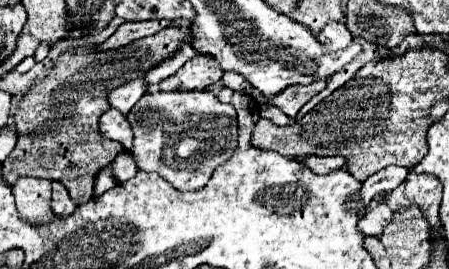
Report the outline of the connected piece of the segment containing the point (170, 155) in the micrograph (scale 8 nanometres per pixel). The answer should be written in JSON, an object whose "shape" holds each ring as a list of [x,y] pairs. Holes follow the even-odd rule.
{"shape":[[[157,91],[147,93],[127,115],[135,141],[133,157],[143,171],[163,175],[175,189],[193,191],[207,185],[213,169],[225,163],[237,145],[237,117],[231,105],[219,103],[211,91]],[[169,117],[203,117],[169,123]]]}

